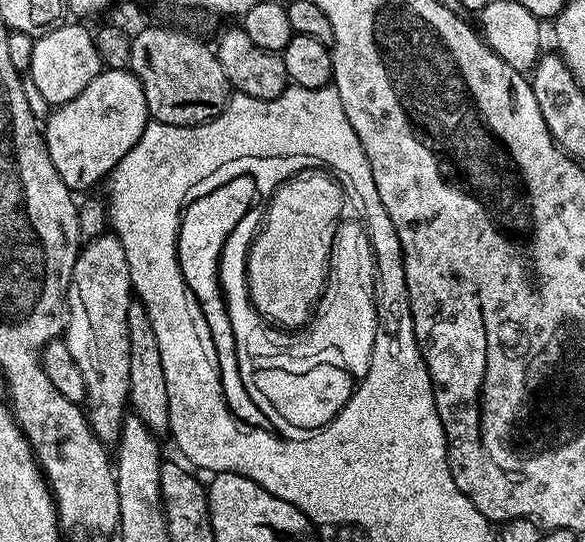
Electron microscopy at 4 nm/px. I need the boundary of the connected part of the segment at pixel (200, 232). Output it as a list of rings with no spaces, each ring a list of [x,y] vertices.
[[[222,187],[222,192],[212,192],[208,200],[200,200],[192,212],[188,212],[188,220],[184,220],[184,240],[180,240],[180,256],[184,256],[184,265],[180,268],[184,275],[186,284],[192,284],[196,288],[194,298],[202,303],[204,312],[207,312],[208,325],[210,325],[210,338],[214,338],[214,354],[218,354],[218,370],[220,371],[220,381],[224,397],[228,403],[229,410],[244,424],[252,424],[255,428],[266,428],[272,432],[280,432],[282,425],[277,416],[268,417],[258,407],[257,401],[250,396],[250,390],[246,390],[246,382],[242,382],[240,371],[238,370],[238,354],[236,353],[236,339],[234,330],[230,322],[227,304],[222,295],[219,285],[219,260],[220,252],[224,249],[226,238],[230,238],[230,226],[222,226],[222,202],[226,200],[226,188]]]

